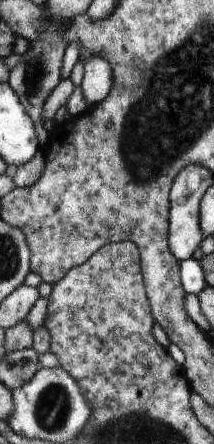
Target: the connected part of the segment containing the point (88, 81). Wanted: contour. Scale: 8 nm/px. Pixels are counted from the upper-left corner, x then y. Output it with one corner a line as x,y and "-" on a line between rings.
92,55
84,59
84,76
80,85
80,91
86,99
89,108
103,101
112,89
112,67
106,59

